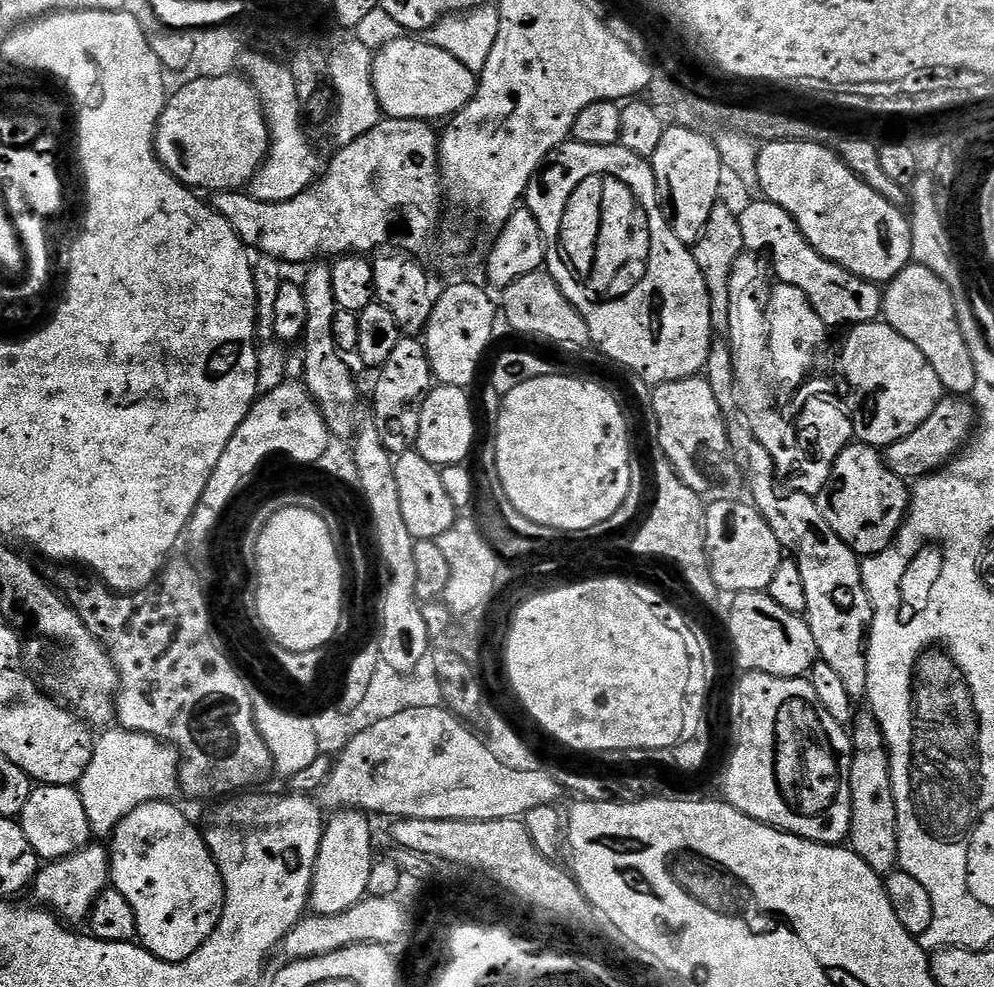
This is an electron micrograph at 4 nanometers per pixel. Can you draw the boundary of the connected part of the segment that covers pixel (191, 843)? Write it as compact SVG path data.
M150 800L134 810L130 810L130 814L126 814L117 822L110 833L110 839L112 839L112 844L110 843L110 884L122 894L126 894L126 902L130 902L130 906L134 906L136 935L143 948L147 952L155 954L160 960L176 964L180 960L190 958L190 954L194 954L194 950L202 947L204 939L216 928L216 923L220 920L220 911L224 909L224 883L220 877L218 866L206 846L201 829L197 825L195 828L174 805L175 803L166 800Z

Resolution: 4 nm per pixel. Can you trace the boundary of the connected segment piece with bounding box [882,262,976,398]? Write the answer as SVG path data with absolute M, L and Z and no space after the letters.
M913 262L893 280L888 281L883 293L883 323L898 330L898 334L902 334L906 342L914 342L914 346L922 350L926 362L934 366L934 374L938 374L940 387L945 393L956 398L967 397L976 385L974 358L970 358L970 346L966 346L966 341L962 338L958 314L954 314L953 289L942 282L938 274Z

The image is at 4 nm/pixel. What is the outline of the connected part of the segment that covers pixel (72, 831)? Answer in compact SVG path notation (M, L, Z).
M40 784L33 787L30 798L18 818L30 846L41 861L60 860L89 843L92 825L86 818L79 791L71 784Z

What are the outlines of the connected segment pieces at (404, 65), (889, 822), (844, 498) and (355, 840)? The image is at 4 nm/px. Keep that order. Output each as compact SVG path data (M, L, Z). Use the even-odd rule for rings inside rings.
M404 34L373 55L372 85L385 117L437 122L455 116L472 101L478 87L478 76L438 45Z
M871 710L857 711L850 723L852 737L852 769L850 794L852 795L852 831L850 847L870 866L870 870L887 874L897 867L898 818L892 797L892 771L888 761L888 744L876 716Z
M850 442L838 454L828 481L814 497L827 525L856 555L867 558L896 539L908 512L910 488L905 477L894 474L871 444Z
M346 808L327 817L320 834L320 849L312 871L310 908L315 915L349 909L369 895L372 887L372 824L363 811Z

